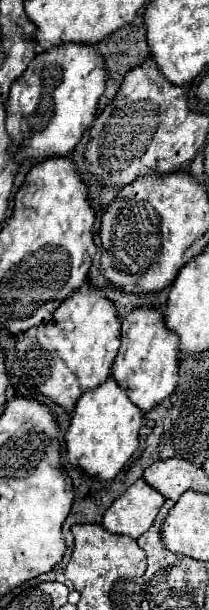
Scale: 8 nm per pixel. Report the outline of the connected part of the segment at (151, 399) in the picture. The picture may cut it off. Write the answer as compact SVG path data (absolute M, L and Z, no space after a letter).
M138 307L122 319L122 345L112 365L112 377L128 391L128 397L144 411L164 401L178 383L176 335L164 327L164 315L156 307Z

